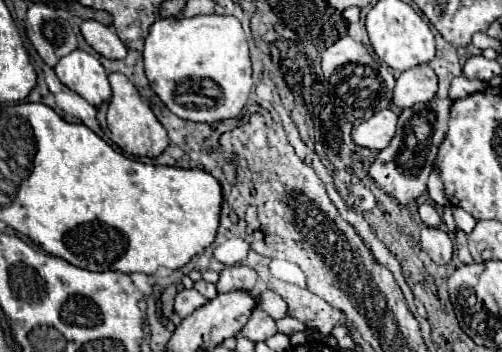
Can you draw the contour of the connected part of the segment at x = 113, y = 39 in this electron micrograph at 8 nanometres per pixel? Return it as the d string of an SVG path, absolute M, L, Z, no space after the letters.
M85 20L81 24L81 34L85 36L87 44L105 58L121 60L127 56L125 44L119 40L119 36L109 26L103 26L95 20Z

